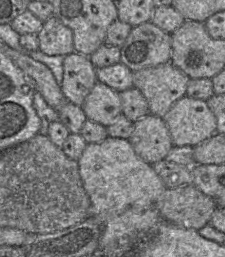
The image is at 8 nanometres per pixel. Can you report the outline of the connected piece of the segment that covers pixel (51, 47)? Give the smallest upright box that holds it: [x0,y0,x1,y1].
[37,17,74,56]

